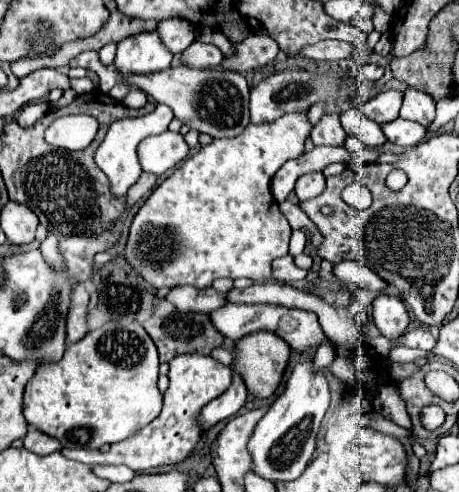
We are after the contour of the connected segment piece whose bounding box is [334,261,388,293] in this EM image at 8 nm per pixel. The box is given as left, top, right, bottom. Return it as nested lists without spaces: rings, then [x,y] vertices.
[[[342,261],[334,265],[334,275],[344,283],[356,285],[358,289],[370,289],[370,291],[382,293],[388,287],[388,283],[384,283],[384,279],[380,279],[372,269],[356,261]]]

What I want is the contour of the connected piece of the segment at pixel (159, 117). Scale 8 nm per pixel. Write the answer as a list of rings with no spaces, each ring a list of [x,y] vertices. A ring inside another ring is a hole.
[[[158,105],[150,115],[144,115],[144,117],[136,117],[136,119],[120,119],[120,121],[114,121],[104,137],[104,141],[100,143],[100,147],[96,149],[94,153],[94,159],[96,159],[96,165],[108,175],[108,181],[110,181],[110,191],[112,191],[112,197],[116,199],[122,199],[126,195],[126,191],[140,179],[140,163],[138,163],[138,145],[140,141],[144,141],[146,137],[150,135],[160,135],[162,131],[168,129],[168,123],[172,121],[172,111],[170,107],[164,107],[164,105]]]

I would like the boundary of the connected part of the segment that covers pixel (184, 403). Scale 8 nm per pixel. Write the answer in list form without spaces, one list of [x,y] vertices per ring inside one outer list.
[[[186,353],[178,355],[176,359],[170,361],[170,387],[164,393],[164,407],[162,413],[148,423],[142,431],[136,435],[118,441],[116,445],[110,447],[110,451],[100,453],[88,451],[88,449],[62,449],[62,455],[80,463],[88,465],[126,465],[136,473],[146,473],[148,469],[156,469],[162,465],[176,465],[184,461],[196,447],[202,429],[198,427],[198,417],[200,411],[206,403],[222,395],[230,383],[232,383],[232,369],[218,363],[210,355],[200,355],[200,353]]]

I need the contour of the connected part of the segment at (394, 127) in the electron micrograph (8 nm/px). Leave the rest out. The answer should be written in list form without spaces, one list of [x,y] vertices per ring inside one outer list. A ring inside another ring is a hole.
[[[398,117],[398,119],[390,121],[390,123],[384,123],[382,131],[384,131],[384,135],[386,135],[386,139],[390,143],[400,145],[400,147],[418,145],[426,137],[426,127],[422,127],[416,121],[402,119],[402,117]]]

